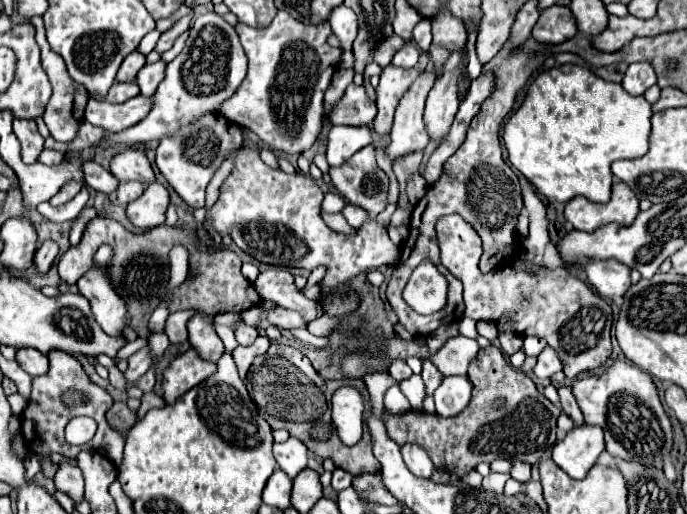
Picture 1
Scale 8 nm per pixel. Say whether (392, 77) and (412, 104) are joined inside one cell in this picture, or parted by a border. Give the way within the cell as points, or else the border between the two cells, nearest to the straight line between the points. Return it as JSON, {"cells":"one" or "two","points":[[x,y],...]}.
{"cells":"two","points":[[390,135],[396,108],[400,100],[403,100],[403,97],[407,95],[412,84],[415,84],[423,74],[422,68]]}

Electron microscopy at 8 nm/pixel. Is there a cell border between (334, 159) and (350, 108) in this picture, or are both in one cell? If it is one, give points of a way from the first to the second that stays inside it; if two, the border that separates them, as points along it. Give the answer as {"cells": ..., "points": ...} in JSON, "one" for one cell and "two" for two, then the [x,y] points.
{"cells":"two","points":[[332,126],[342,125],[353,127],[370,127]]}

